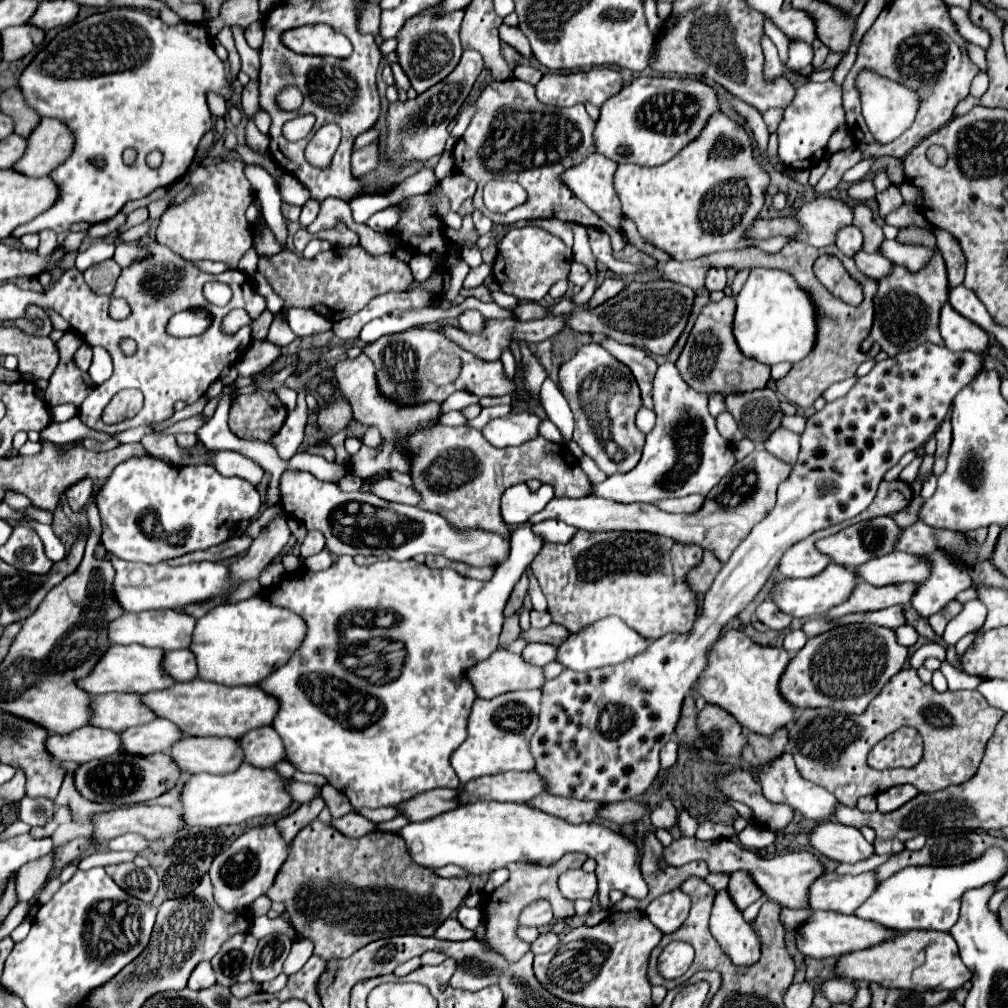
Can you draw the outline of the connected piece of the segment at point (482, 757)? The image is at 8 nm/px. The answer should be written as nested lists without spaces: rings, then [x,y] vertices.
[[[541,690],[505,692],[491,700],[475,700],[467,722],[467,740],[451,756],[451,766],[461,784],[473,778],[493,776],[509,770],[533,770],[535,758],[531,758],[529,740],[537,730],[537,718],[541,708]]]

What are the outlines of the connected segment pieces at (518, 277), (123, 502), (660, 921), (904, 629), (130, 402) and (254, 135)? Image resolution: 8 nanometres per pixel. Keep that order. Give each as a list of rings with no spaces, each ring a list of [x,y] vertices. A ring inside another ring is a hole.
[[[539,226],[513,228],[499,244],[499,254],[493,266],[493,276],[505,294],[513,294],[519,300],[539,302],[543,296],[547,296],[549,288],[555,282],[567,278],[567,272],[571,266],[569,256],[571,256],[569,248],[551,232]]]
[[[127,460],[123,464],[121,478],[119,468],[115,468],[97,496],[97,506],[103,520],[101,542],[109,552],[123,560],[159,564],[163,560],[177,558],[187,552],[207,550],[215,544],[227,542],[231,530],[241,520],[251,522],[261,512],[263,502],[259,492],[241,478],[225,478],[219,476],[215,468],[201,466],[201,480],[185,480],[185,484],[181,484],[181,480],[167,480],[167,470],[163,466],[149,466],[149,462],[151,460],[141,460],[135,464],[135,460]]]
[[[680,888],[659,896],[655,902],[647,906],[649,920],[665,934],[675,932],[687,918],[691,906],[690,898]]]
[[[903,624],[903,626],[899,626],[897,630],[895,630],[895,634],[897,634],[897,640],[899,640],[899,644],[903,644],[903,646],[913,646],[915,642],[917,642],[917,630],[913,628],[913,626],[909,626],[909,624]]]
[[[123,390],[113,396],[113,400],[103,410],[103,420],[107,424],[117,424],[133,418],[143,408],[143,394],[135,390]]]
[[[248,120],[246,129],[246,144],[255,152],[261,155],[268,154],[269,136],[261,134],[258,128],[255,126],[254,121]]]

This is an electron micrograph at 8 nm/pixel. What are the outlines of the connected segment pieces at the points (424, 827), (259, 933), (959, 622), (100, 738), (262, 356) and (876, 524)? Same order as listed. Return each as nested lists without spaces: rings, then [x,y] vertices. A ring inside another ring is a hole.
[[[477,800],[427,822],[411,822],[399,830],[399,836],[405,840],[407,850],[417,864],[427,868],[457,864],[469,874],[469,878],[489,874],[497,868],[505,868],[511,862],[533,862],[549,866],[565,854],[583,853],[597,860],[597,906],[603,912],[613,910],[613,902],[609,900],[609,892],[613,888],[635,900],[643,900],[647,896],[647,884],[637,864],[637,844],[603,824],[571,824],[539,808],[531,808],[529,804]]]
[[[267,914],[253,920],[251,934],[255,938],[263,938],[263,936],[271,936],[271,934],[283,934],[283,936],[289,936],[291,940],[297,938],[297,932],[289,922],[285,922],[281,918],[269,918]]]
[[[967,602],[963,612],[947,624],[945,634],[943,634],[945,644],[955,646],[963,636],[975,634],[977,630],[981,630],[985,616],[987,616],[987,608],[981,602]]]
[[[91,724],[73,730],[69,734],[51,734],[47,738],[47,750],[55,760],[73,760],[85,764],[95,758],[111,756],[123,748],[117,732],[107,732],[105,728],[95,728]]]
[[[257,340],[253,342],[245,356],[241,356],[241,376],[255,376],[263,370],[267,370],[281,354],[279,346],[273,346],[269,342]]]
[[[879,516],[879,518],[871,518],[867,522],[859,522],[859,524],[853,524],[829,538],[823,538],[817,542],[817,548],[831,556],[833,562],[841,564],[841,566],[849,566],[849,568],[857,568],[859,564],[865,564],[867,560],[873,560],[875,556],[885,556],[887,552],[893,552],[895,550],[895,544],[901,536],[903,528],[897,526],[897,522],[889,516]]]

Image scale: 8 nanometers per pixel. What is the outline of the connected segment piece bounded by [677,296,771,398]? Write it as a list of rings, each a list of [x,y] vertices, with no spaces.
[[[725,296],[721,302],[707,304],[691,330],[691,336],[677,360],[677,368],[683,380],[691,384],[691,388],[695,388],[697,392],[721,394],[725,398],[731,392],[751,392],[757,388],[765,388],[767,382],[771,380],[769,366],[745,358],[739,352],[733,336],[733,316],[735,316],[735,298]]]

